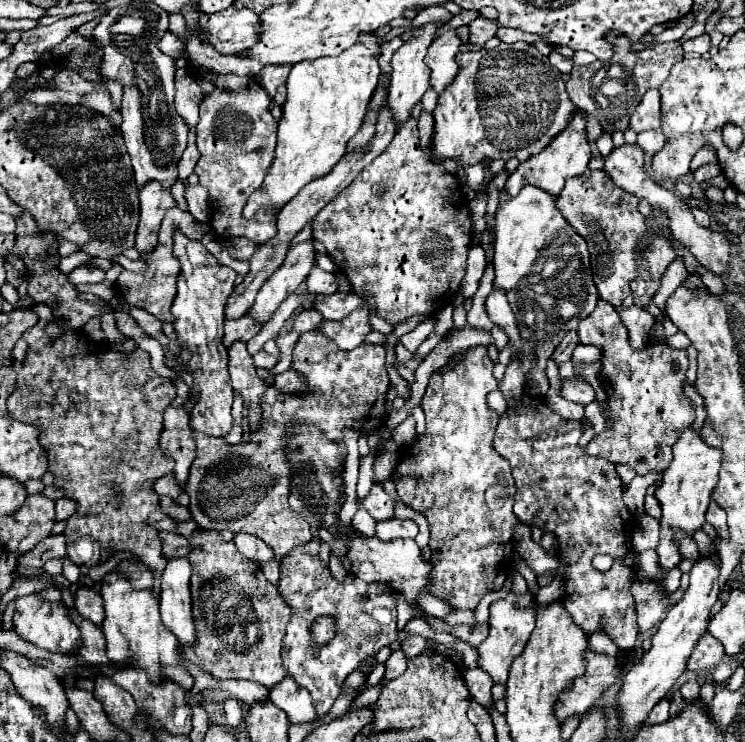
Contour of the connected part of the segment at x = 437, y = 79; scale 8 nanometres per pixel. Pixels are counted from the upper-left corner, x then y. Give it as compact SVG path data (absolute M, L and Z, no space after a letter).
M452 30L452 32L446 32L440 38L436 38L428 48L428 54L424 60L432 70L430 86L436 94L442 94L454 82L454 76L458 74L458 64L456 64L454 56L458 54L460 44L462 44L462 40Z

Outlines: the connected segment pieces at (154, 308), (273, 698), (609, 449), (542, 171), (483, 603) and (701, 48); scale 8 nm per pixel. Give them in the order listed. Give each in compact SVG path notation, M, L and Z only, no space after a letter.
M180 208L168 210L168 214L164 216L164 224L160 226L158 248L154 248L154 252L146 252L146 256L142 256L142 260L146 262L146 272L142 276L140 274L136 274L136 276L120 276L116 280L116 284L120 288L118 292L120 292L120 296L126 298L126 302L144 308L146 312L154 314L160 322L172 322L170 306L172 306L172 300L176 296L176 276L180 272L178 260L172 254L172 230L174 230L174 226L176 228L182 228L190 238L196 238L196 240L200 240L202 234L204 234L202 228L196 228L192 214L182 212Z
M286 676L284 680L280 680L274 688L270 688L270 702L278 708L282 708L290 722L310 722L316 720L316 712L312 706L312 698L310 692L306 692L306 688L298 686L292 676Z
M600 300L590 316L578 327L579 344L594 345L602 350L602 388L608 396L612 426L586 444L590 456L626 464L636 474L664 472L673 460L672 444L682 428L694 422L694 408L684 396L682 386L688 370L686 350L674 350L664 340L648 338L642 350L630 346L630 336L612 304Z
M576 110L572 114L572 120L568 122L568 126L562 130L562 134L558 134L554 140L550 140L550 144L540 154L530 156L530 160L522 162L516 168L516 172L510 174L510 178L506 182L506 190L512 196L516 196L524 184L532 184L532 186L538 186L538 188L558 196L562 192L562 188L564 188L566 178L586 172L588 160L592 158L590 156L590 142L588 142L588 136L586 136L586 118L588 118L586 112Z
M508 578L502 590L492 592L490 596L484 596L484 598L480 600L480 604L478 604L478 606L476 606L476 610L474 610L474 618L476 618L476 622L478 622L478 624L486 624L486 622L488 622L488 608L490 608L490 604L492 604L492 602L496 602L498 598L504 598L504 596L508 594L508 590L510 590L510 588L512 588L512 580Z
M702 34L698 38L692 38L692 40L686 40L682 42L682 48L684 52L694 52L694 54L706 54L710 50L710 36L708 34Z

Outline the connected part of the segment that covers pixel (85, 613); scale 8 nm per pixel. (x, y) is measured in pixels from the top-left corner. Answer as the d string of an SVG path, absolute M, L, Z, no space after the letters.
M78 588L76 596L74 596L74 608L82 618L94 622L96 626L100 626L104 620L102 596L92 588Z

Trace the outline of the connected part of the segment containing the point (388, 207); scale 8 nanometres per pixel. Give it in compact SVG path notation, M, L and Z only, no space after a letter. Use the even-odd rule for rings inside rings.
M406 120L396 132L390 146L374 158L348 188L344 188L318 216L314 218L314 240L322 242L338 266L352 284L352 292L362 296L364 306L354 310L350 316L338 322L322 322L316 330L332 338L338 348L352 350L364 342L366 334L372 332L370 324L370 300L374 298L374 308L380 318L388 324L398 326L412 316L436 314L446 304L454 300L454 294L460 290L460 280L466 274L466 254L472 244L472 222L468 206L458 194L460 180L454 174L448 174L438 164L430 162L418 146L418 128L416 120ZM442 238L448 240L448 248L442 248Z

